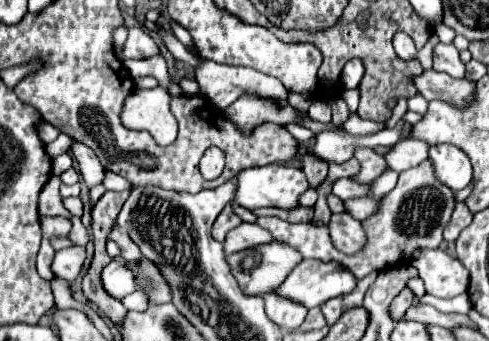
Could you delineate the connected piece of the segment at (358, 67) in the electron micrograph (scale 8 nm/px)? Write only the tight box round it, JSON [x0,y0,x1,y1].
[342,58,364,88]

